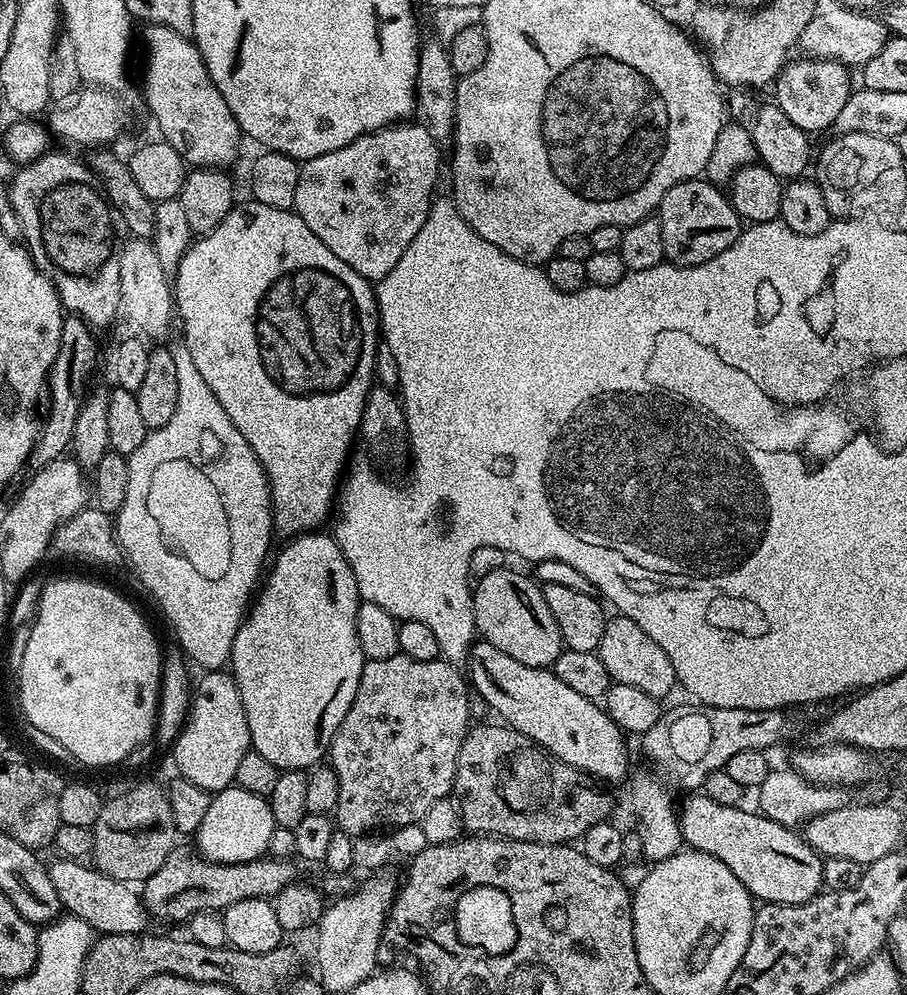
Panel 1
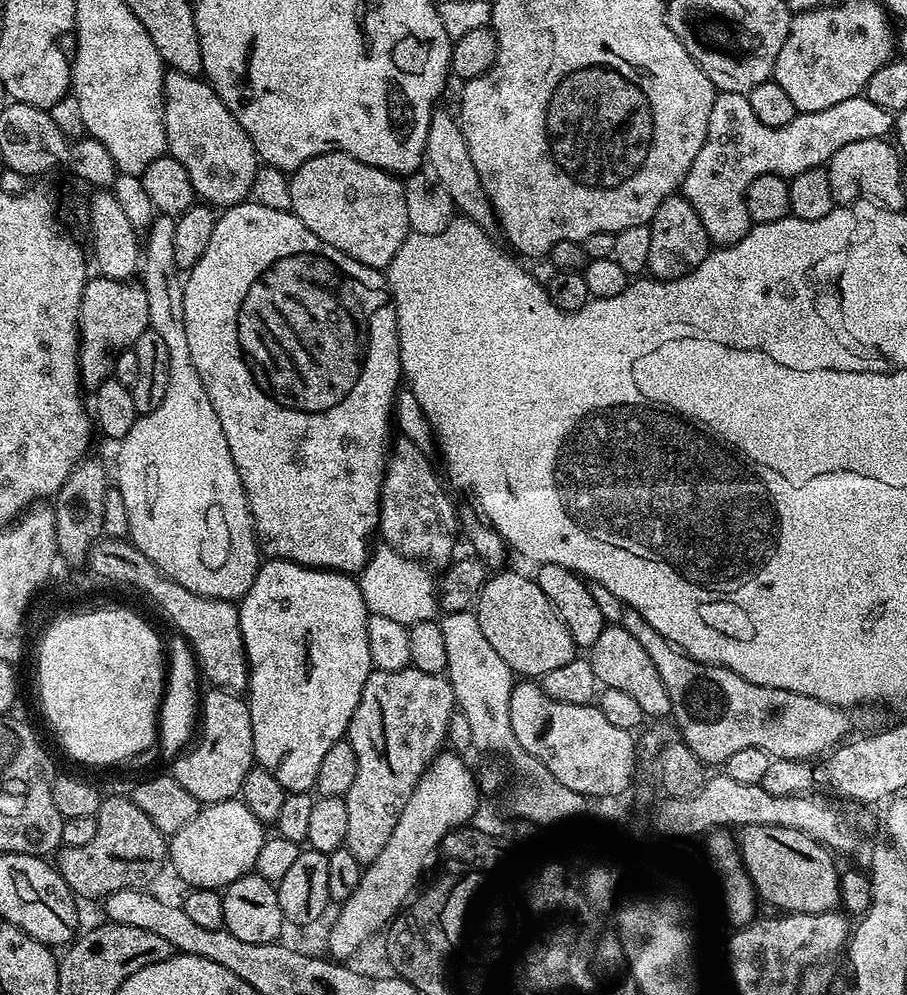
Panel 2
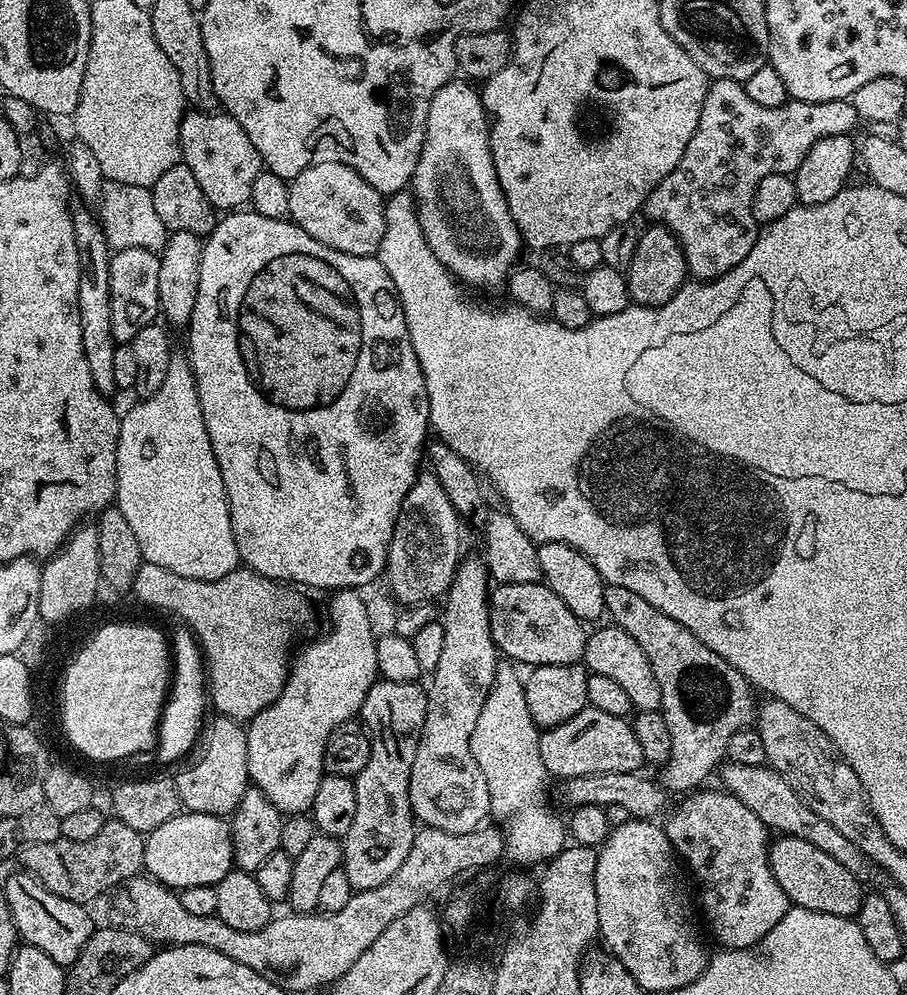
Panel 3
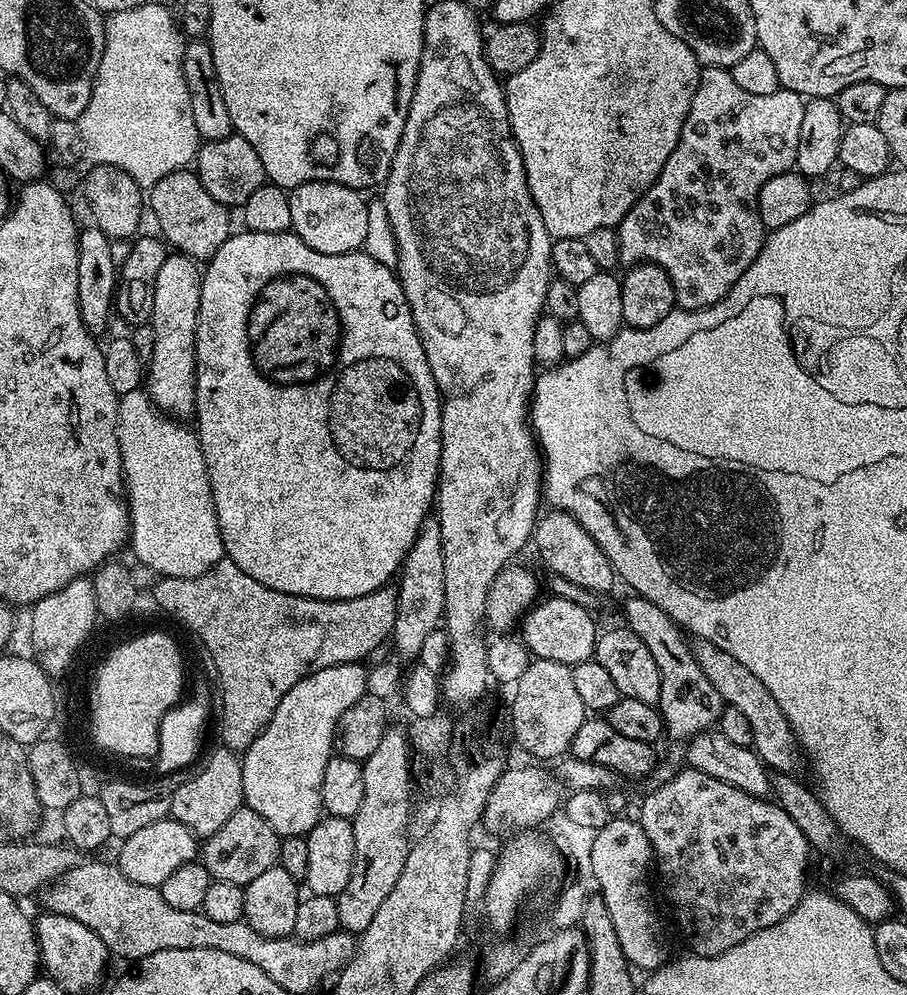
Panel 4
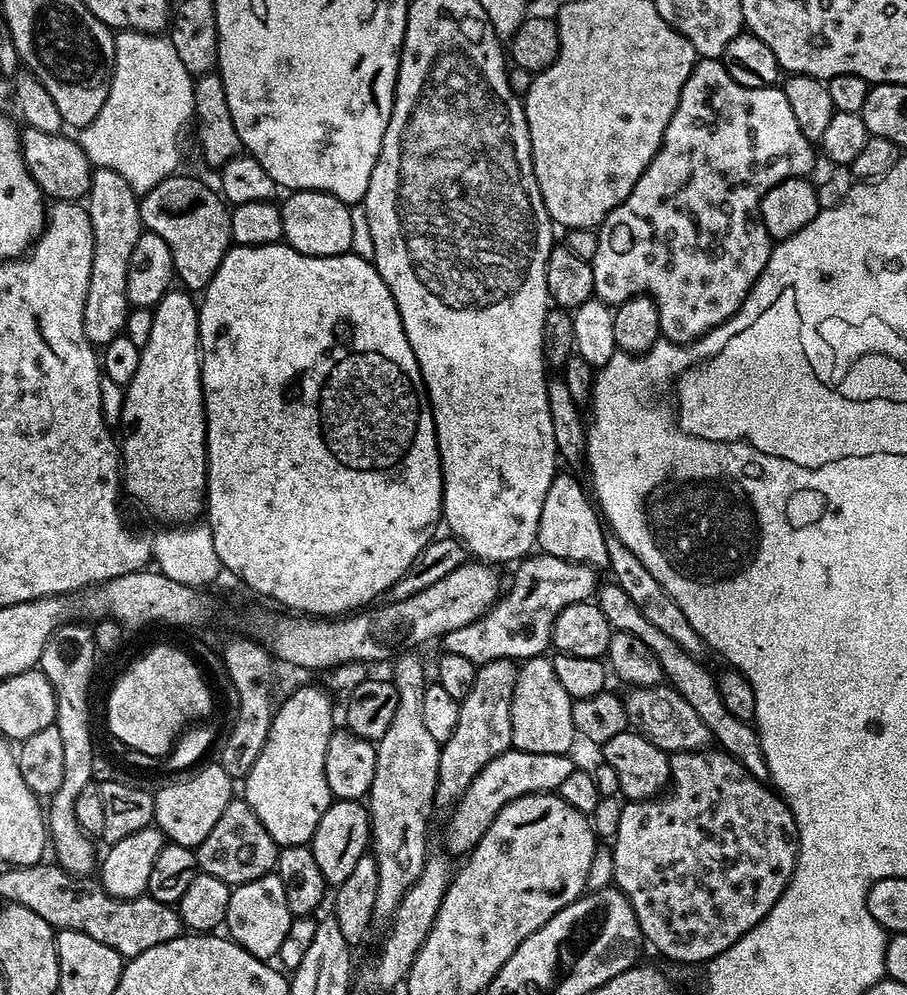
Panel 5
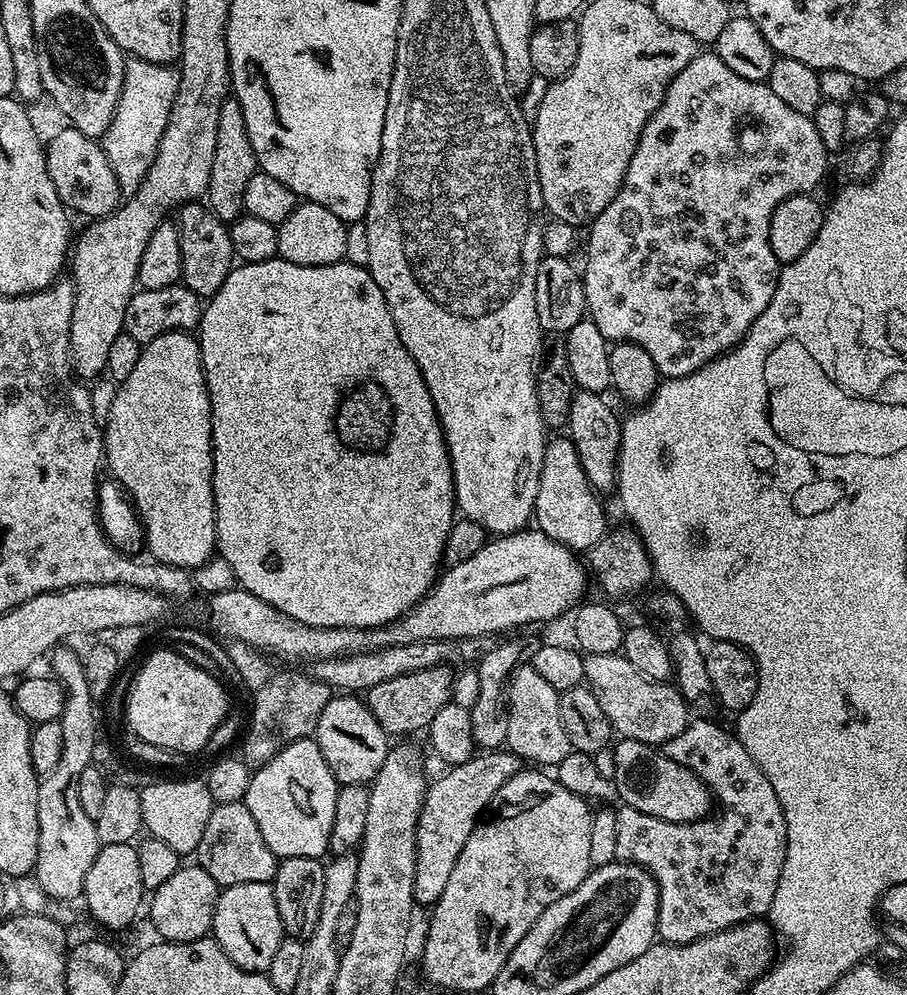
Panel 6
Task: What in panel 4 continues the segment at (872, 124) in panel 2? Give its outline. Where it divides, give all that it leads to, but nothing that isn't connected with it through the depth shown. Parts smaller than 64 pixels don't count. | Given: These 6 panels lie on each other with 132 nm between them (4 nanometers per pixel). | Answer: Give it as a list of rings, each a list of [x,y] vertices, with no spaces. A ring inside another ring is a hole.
[[[705,67],[692,96],[678,146],[666,158],[666,166],[662,166],[658,178],[616,228],[620,264],[662,266],[672,283],[676,303],[685,312],[709,308],[726,298],[734,282],[746,274],[762,250],[766,229],[758,214],[758,193],[770,178],[793,171],[805,103],[805,97],[789,88],[781,88],[774,94],[749,94],[734,82],[729,69]]]

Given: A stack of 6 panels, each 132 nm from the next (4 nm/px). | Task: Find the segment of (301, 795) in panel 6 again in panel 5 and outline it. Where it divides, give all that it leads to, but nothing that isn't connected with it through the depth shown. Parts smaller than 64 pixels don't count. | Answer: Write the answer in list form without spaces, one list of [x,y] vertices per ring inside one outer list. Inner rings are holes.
[[[323,687],[300,688],[293,696],[279,701],[272,717],[270,734],[258,762],[242,781],[242,798],[258,814],[258,822],[266,826],[277,846],[308,844],[318,821],[333,802],[330,786],[326,786],[326,754],[334,731],[333,697]]]

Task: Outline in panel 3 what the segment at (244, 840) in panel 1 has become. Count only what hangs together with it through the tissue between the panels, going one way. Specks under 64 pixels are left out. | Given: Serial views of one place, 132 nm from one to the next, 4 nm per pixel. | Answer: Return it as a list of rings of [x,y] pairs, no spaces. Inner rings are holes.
[[[181,810],[177,812],[174,818],[170,818],[170,822],[162,822],[162,826],[158,826],[154,831],[147,833],[144,836],[144,866],[143,871],[147,873],[151,879],[157,880],[159,884],[164,884],[166,887],[173,890],[181,888],[189,888],[190,886],[214,886],[218,882],[222,882],[222,878],[226,878],[228,872],[233,871],[234,861],[232,858],[232,830],[227,819],[215,816],[214,814],[198,814]]]

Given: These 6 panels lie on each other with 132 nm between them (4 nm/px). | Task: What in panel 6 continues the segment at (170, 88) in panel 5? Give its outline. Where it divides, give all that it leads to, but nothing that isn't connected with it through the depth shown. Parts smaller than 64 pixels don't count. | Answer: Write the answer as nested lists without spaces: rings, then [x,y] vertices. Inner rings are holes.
[[[132,58],[124,65],[122,94],[118,98],[114,118],[103,134],[102,143],[106,158],[110,162],[110,170],[114,170],[114,178],[118,178],[118,186],[125,197],[132,196],[138,190],[138,186],[144,181],[154,162],[156,151],[162,142],[162,134],[166,130],[166,122],[172,113],[174,98],[178,94],[179,81],[179,71],[167,64],[151,64],[145,60]]]

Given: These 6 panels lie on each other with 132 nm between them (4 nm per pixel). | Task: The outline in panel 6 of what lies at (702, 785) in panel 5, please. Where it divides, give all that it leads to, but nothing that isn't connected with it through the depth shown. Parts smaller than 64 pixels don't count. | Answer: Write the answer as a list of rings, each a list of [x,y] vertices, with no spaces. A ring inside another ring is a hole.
[[[693,719],[686,730],[674,734],[674,738],[662,745],[662,751],[666,758],[687,768],[692,765],[694,758],[714,766],[720,764],[722,756],[732,756],[732,752],[736,752],[736,756],[732,756],[732,768],[736,768],[736,776],[732,776],[732,792],[736,792],[736,800],[732,800],[732,796],[724,796],[721,802],[732,808],[732,848],[700,848],[700,860],[656,860],[656,864],[660,864],[660,868],[656,868],[660,885],[657,937],[666,944],[685,944],[718,934],[744,920],[767,917],[770,902],[774,902],[774,890],[778,890],[782,862],[786,862],[786,818],[778,802],[778,794],[774,794],[774,786],[770,786],[770,778],[766,778],[754,758],[746,754],[746,746],[742,746],[742,742],[729,729],[727,732],[722,725],[712,720]]]

